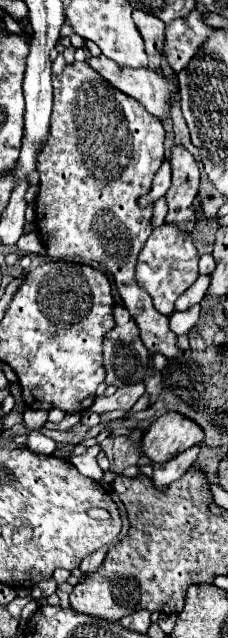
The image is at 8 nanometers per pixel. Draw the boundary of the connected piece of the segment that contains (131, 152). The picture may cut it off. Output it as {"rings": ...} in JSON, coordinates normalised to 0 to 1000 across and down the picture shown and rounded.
{"rings":[[[377,97],[298,100],[272,116],[228,119],[237,132],[237,172],[219,185],[211,219],[175,235],[158,266],[175,270],[175,298],[158,307],[158,357],[193,382],[193,398],[219,404],[351,401],[447,414],[491,433],[544,480],[596,502],[614,514],[614,530],[649,552],[702,552],[728,561],[772,558],[772,524],[737,514],[737,498],[684,489],[649,458],[596,445],[596,408],[614,389],[632,389],[649,370],[667,367],[667,323],[623,326],[605,320],[614,307],[667,295],[675,270],[719,254],[719,201],[693,185],[649,179],[649,172],[553,150],[544,144],[491,138],[412,107]]]}

